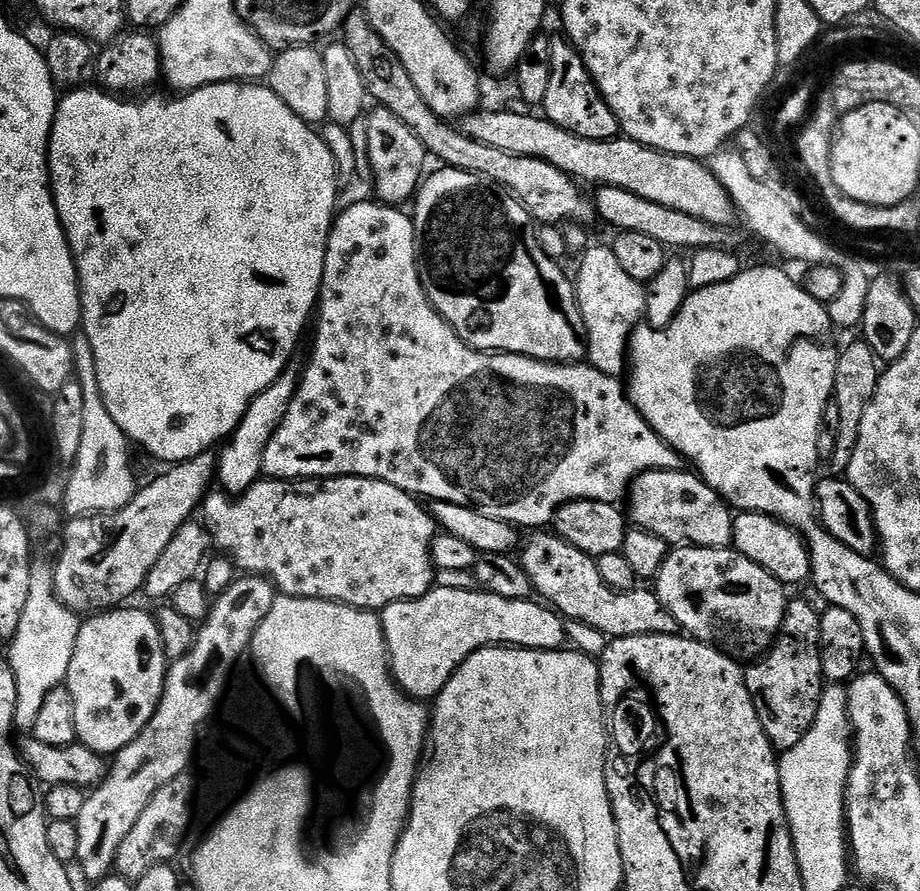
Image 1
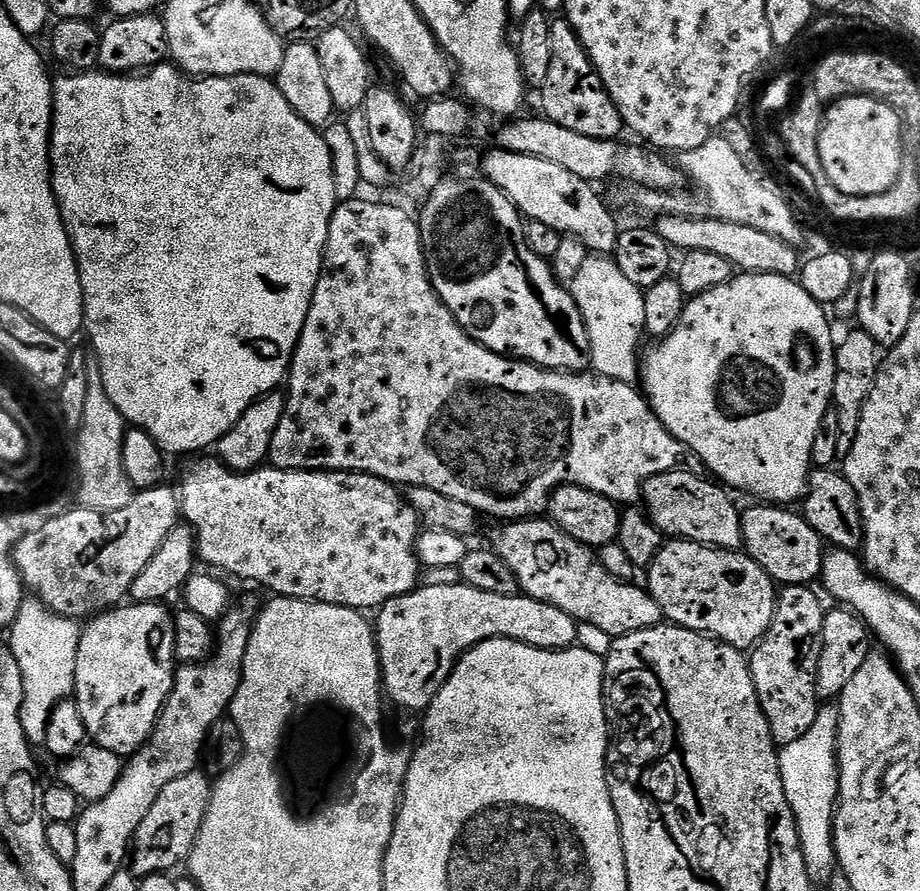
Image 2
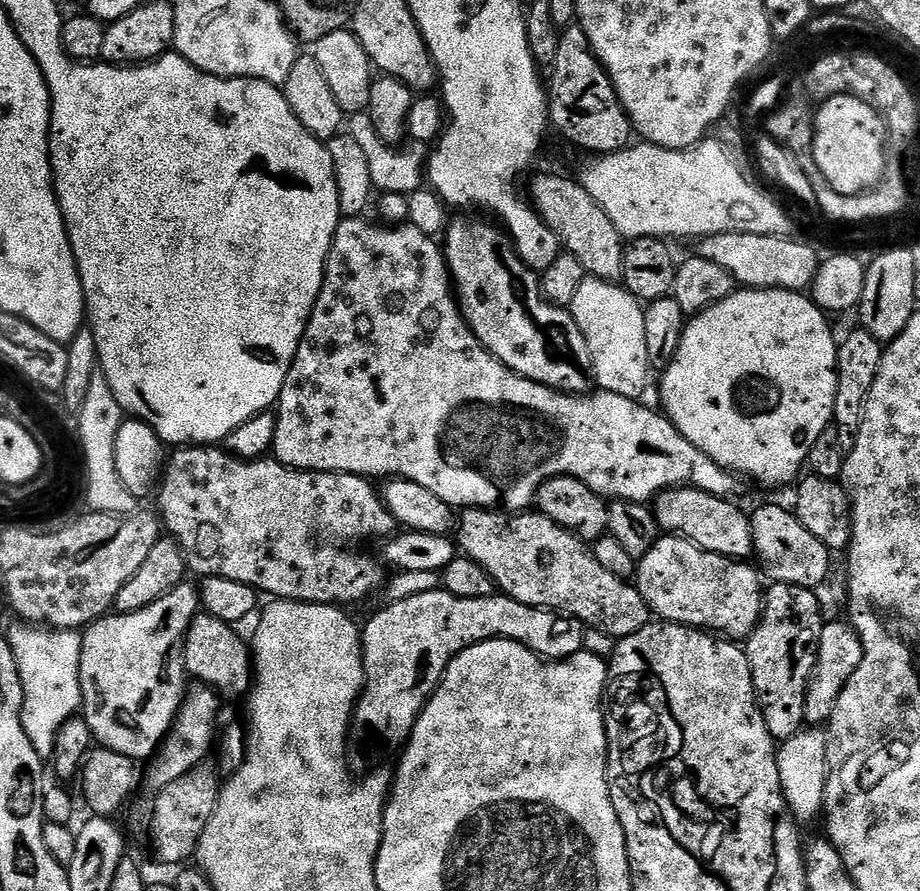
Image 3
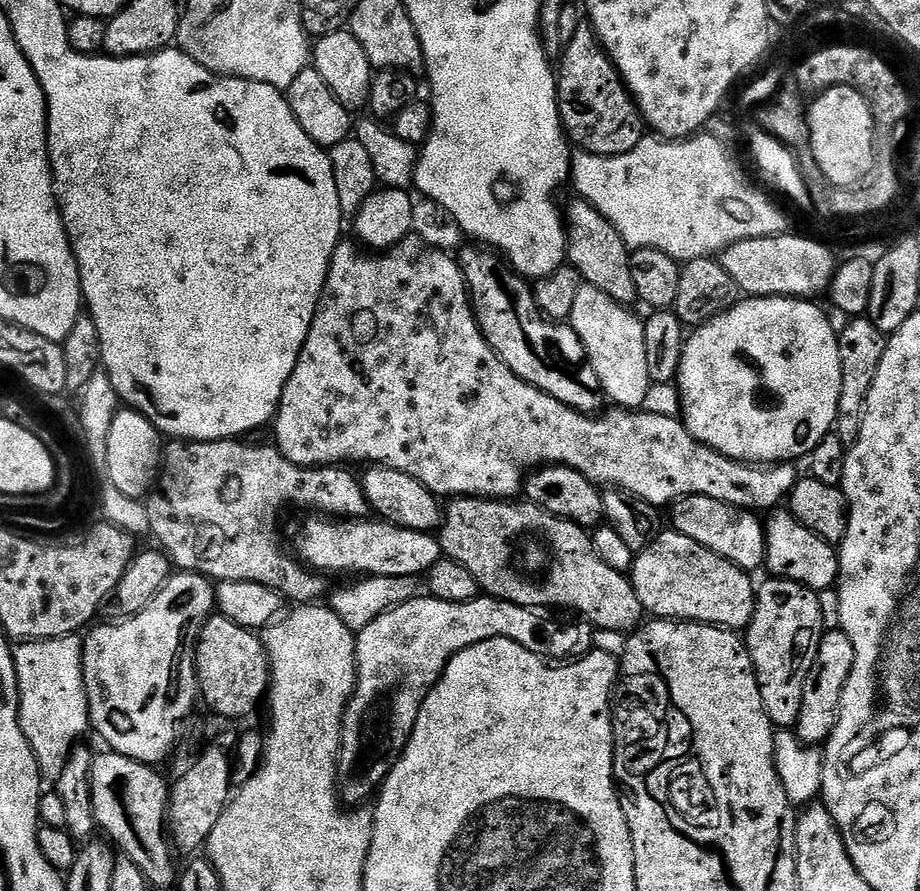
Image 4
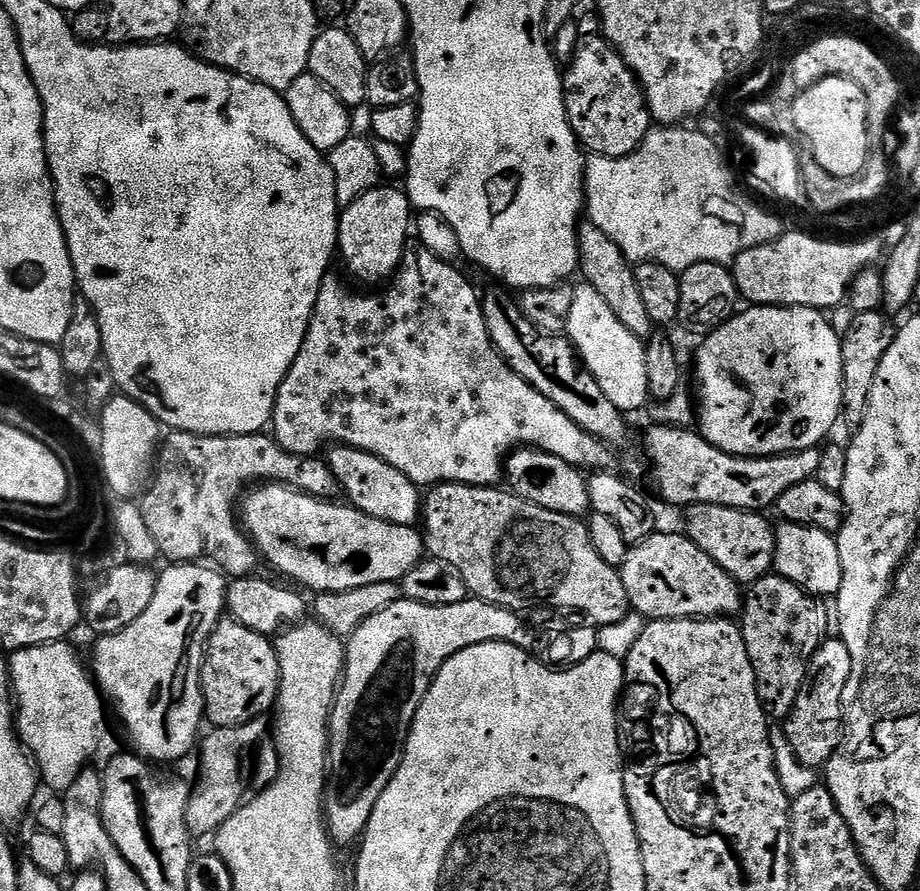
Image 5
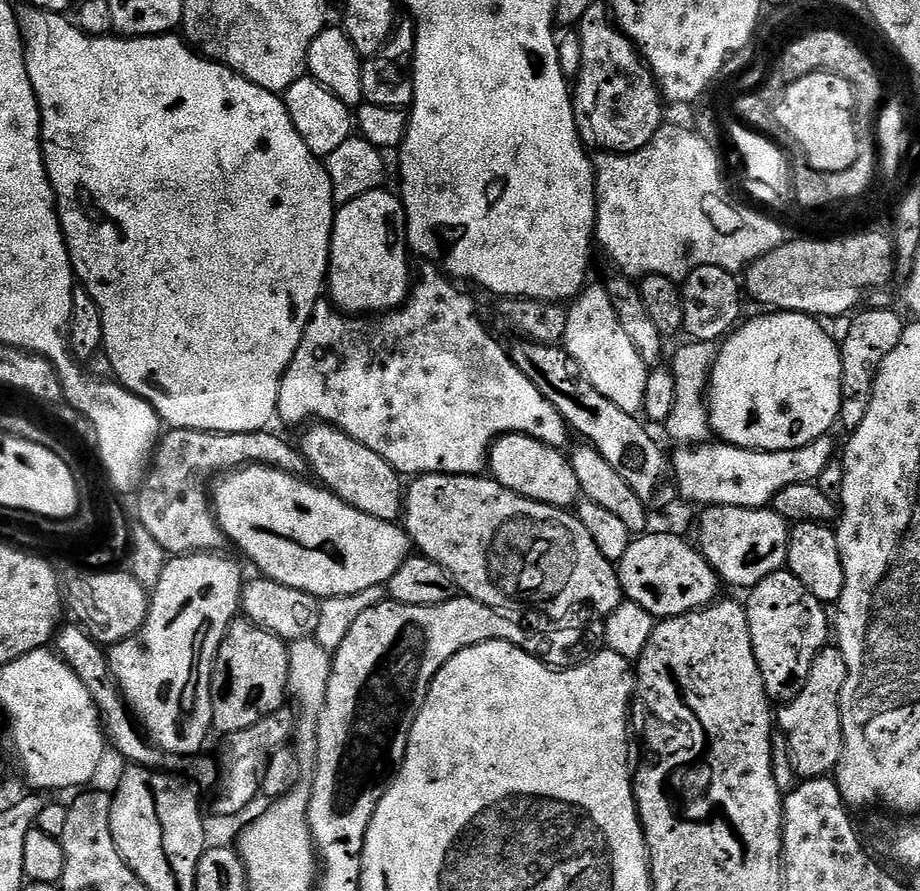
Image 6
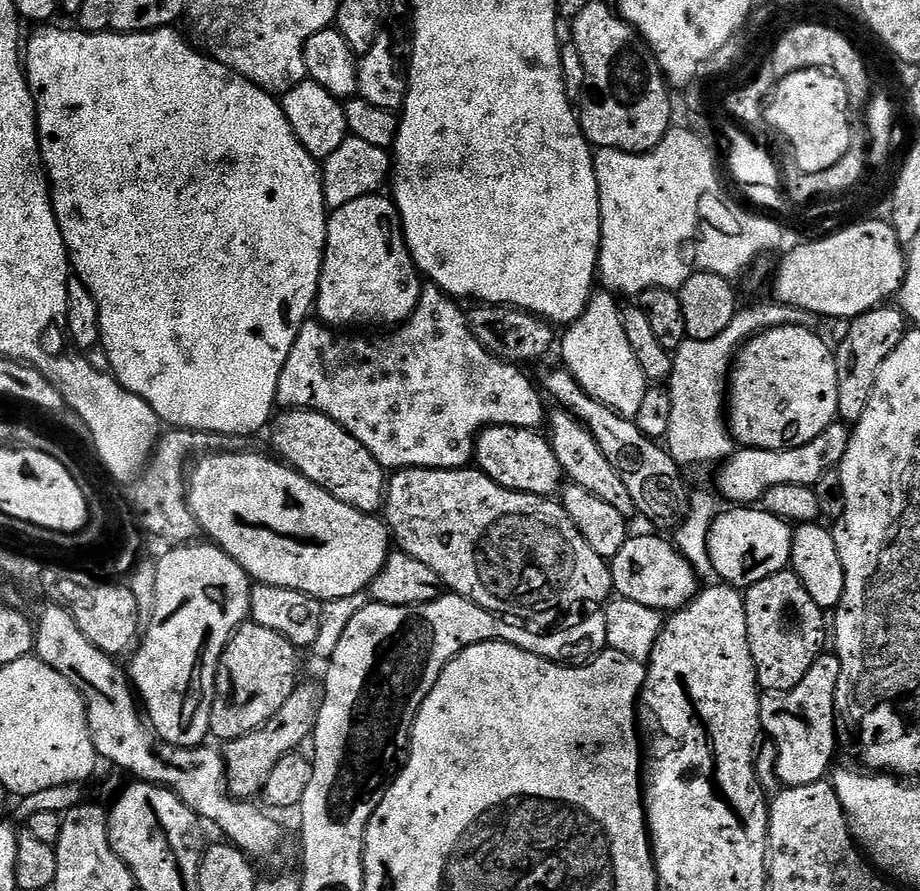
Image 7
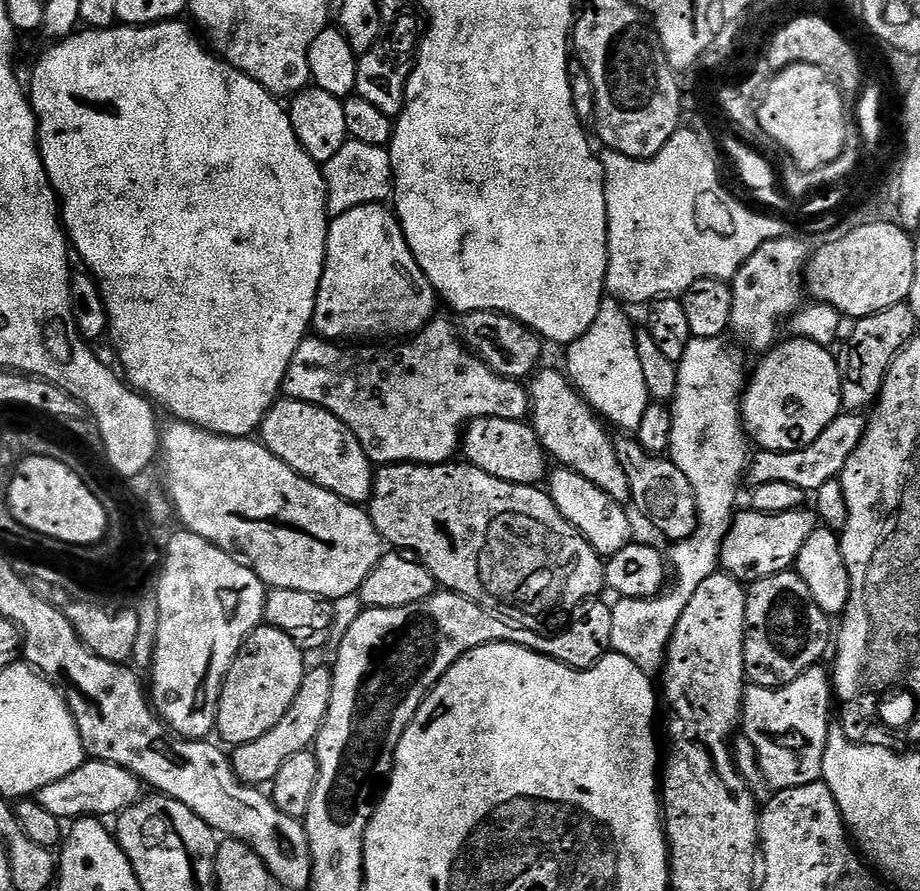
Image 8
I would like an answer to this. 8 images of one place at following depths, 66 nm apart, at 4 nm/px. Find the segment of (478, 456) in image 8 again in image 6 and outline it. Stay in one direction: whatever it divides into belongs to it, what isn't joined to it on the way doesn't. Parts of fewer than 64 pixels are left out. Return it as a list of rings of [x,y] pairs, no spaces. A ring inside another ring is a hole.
[[[511,432],[493,442],[488,454],[488,468],[491,479],[506,486],[506,490],[514,490],[514,494],[522,498],[565,510],[575,509],[581,499],[578,474],[574,474],[571,459],[561,449],[552,448],[523,432]]]

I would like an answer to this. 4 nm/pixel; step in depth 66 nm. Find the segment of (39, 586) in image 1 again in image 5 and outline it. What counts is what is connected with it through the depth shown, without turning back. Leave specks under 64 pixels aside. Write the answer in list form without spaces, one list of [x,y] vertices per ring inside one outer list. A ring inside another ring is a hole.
[[[55,640],[53,644],[43,644],[42,646],[34,646],[33,648],[23,648],[17,652],[11,653],[10,656],[10,679],[12,682],[12,691],[14,693],[14,723],[18,729],[18,735],[27,751],[30,753],[37,769],[42,773],[42,780],[49,784],[52,788],[63,790],[70,786],[70,782],[74,782],[74,778],[78,778],[78,774],[83,768],[89,767],[93,763],[92,759],[96,756],[96,751],[100,748],[100,735],[104,732],[104,704],[105,697],[102,695],[99,687],[94,683],[93,677],[90,675],[89,669],[82,661],[76,657],[76,652],[71,648],[71,643]]]

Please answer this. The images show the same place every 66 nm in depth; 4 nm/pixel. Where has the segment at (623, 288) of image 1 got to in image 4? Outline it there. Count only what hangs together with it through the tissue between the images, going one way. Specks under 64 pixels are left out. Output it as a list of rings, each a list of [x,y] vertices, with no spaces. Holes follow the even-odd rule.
[[[581,283],[570,323],[582,346],[586,346],[588,361],[590,366],[594,366],[594,374],[598,374],[605,397],[625,410],[640,410],[646,402],[646,390],[652,379],[650,370],[646,370],[644,320],[632,311],[631,307],[602,294],[602,290],[594,290],[594,286]]]

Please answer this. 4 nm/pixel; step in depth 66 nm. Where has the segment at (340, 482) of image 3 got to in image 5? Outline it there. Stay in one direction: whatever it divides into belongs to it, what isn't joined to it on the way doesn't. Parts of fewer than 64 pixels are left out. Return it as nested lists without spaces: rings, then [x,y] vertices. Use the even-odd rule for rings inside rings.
[[[169,431],[158,449],[154,475],[139,501],[160,556],[168,562],[211,562],[232,578],[253,575],[258,553],[238,519],[238,505],[246,489],[257,482],[286,484],[321,498],[335,497],[338,492],[327,459],[287,452],[271,435],[199,436]]]

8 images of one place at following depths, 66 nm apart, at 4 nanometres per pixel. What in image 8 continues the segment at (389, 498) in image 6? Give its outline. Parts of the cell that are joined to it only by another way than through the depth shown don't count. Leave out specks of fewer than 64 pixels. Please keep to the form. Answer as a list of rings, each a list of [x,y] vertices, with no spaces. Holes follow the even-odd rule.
[[[277,399],[260,424],[258,440],[286,462],[290,470],[330,490],[330,494],[338,494],[338,498],[361,506],[372,499],[376,482],[372,459],[362,450],[362,442],[358,442],[354,430],[326,409],[301,400]]]

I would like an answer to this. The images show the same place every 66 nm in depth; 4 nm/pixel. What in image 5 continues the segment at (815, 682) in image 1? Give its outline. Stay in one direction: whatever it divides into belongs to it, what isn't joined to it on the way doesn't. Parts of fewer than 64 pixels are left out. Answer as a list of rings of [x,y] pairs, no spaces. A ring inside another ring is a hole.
[[[775,574],[763,576],[747,589],[742,600],[742,623],[740,633],[746,642],[746,654],[750,654],[750,662],[754,666],[758,694],[765,712],[769,717],[787,718],[794,710],[794,702],[798,702],[798,694],[802,690],[804,680],[808,677],[808,664],[824,643],[828,624],[830,628],[830,612],[823,608],[821,601],[812,596],[800,585]]]

